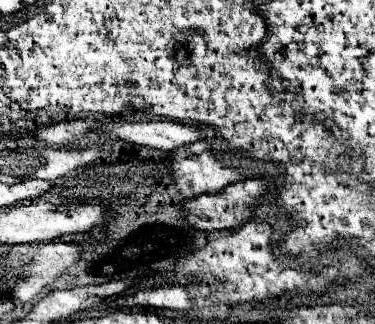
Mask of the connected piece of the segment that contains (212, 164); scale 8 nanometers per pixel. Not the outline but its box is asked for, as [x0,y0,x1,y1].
[170,140,244,198]

